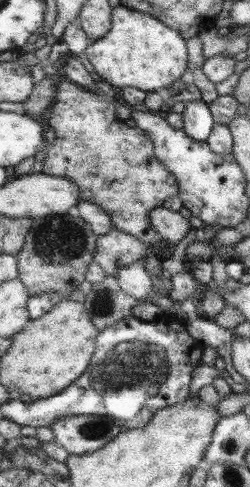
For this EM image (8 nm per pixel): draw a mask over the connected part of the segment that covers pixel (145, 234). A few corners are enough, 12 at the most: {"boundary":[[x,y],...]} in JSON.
{"boundary":[[58,82],[43,172],[112,226],[168,246],[147,213],[176,195],[104,93]]}

